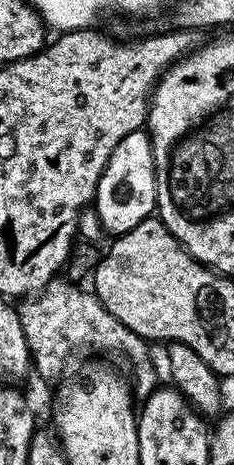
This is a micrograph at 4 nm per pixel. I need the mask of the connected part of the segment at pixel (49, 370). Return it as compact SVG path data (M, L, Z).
M56 277L42 291L24 298L20 302L23 304L18 304L21 333L25 333L25 341L29 345L34 374L59 381L64 378L63 370L67 362L78 351L100 351L103 355L120 351L131 362L130 378L133 380L134 394L139 397L150 395L160 379L151 360L151 351L147 348L150 347L148 340L121 325L121 321L117 321L117 317L113 317L113 313L101 305L94 290L83 289L66 278Z

